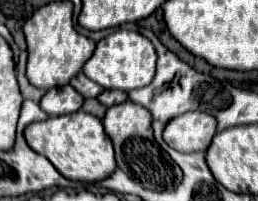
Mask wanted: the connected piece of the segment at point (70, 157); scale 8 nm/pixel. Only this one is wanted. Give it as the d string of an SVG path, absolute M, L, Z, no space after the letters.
M76 111L70 115L48 117L46 121L30 123L24 129L26 143L40 155L44 155L52 165L70 181L84 181L96 183L110 177L116 169L114 161L114 147L108 135L104 133L102 121L86 111Z

